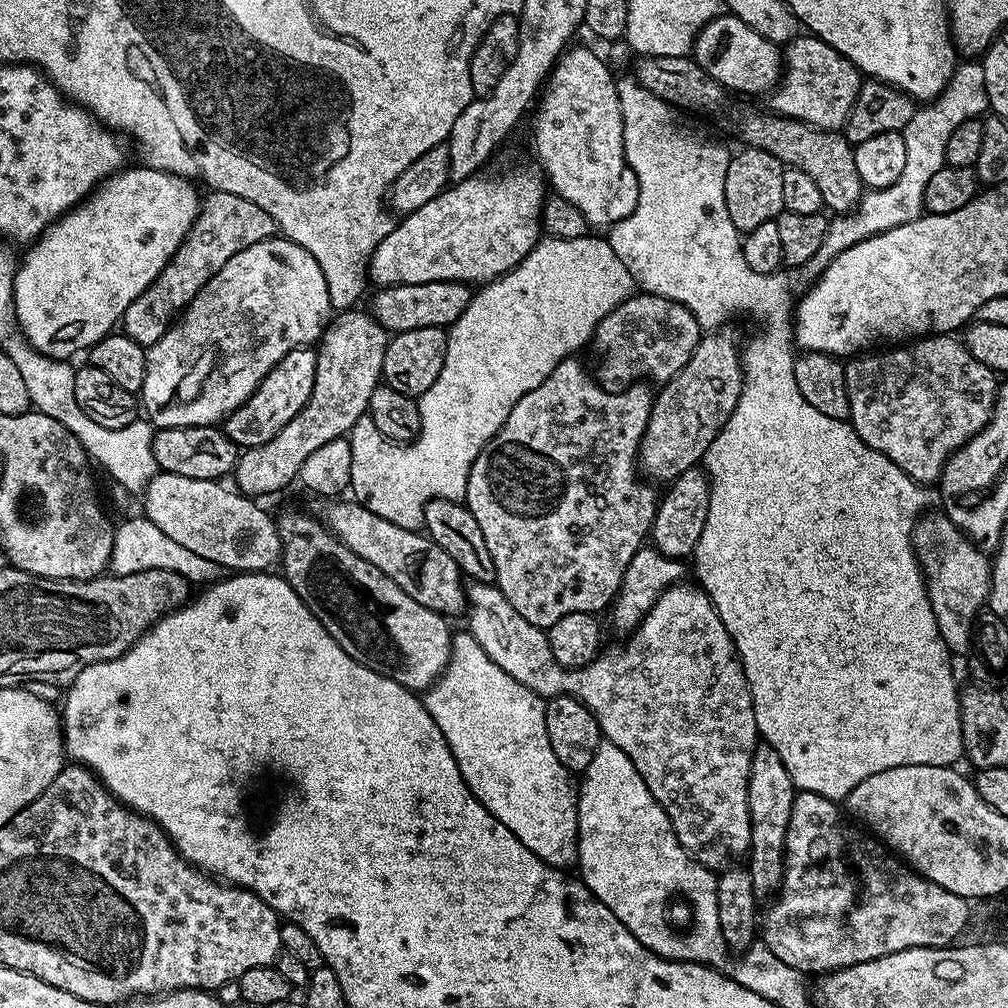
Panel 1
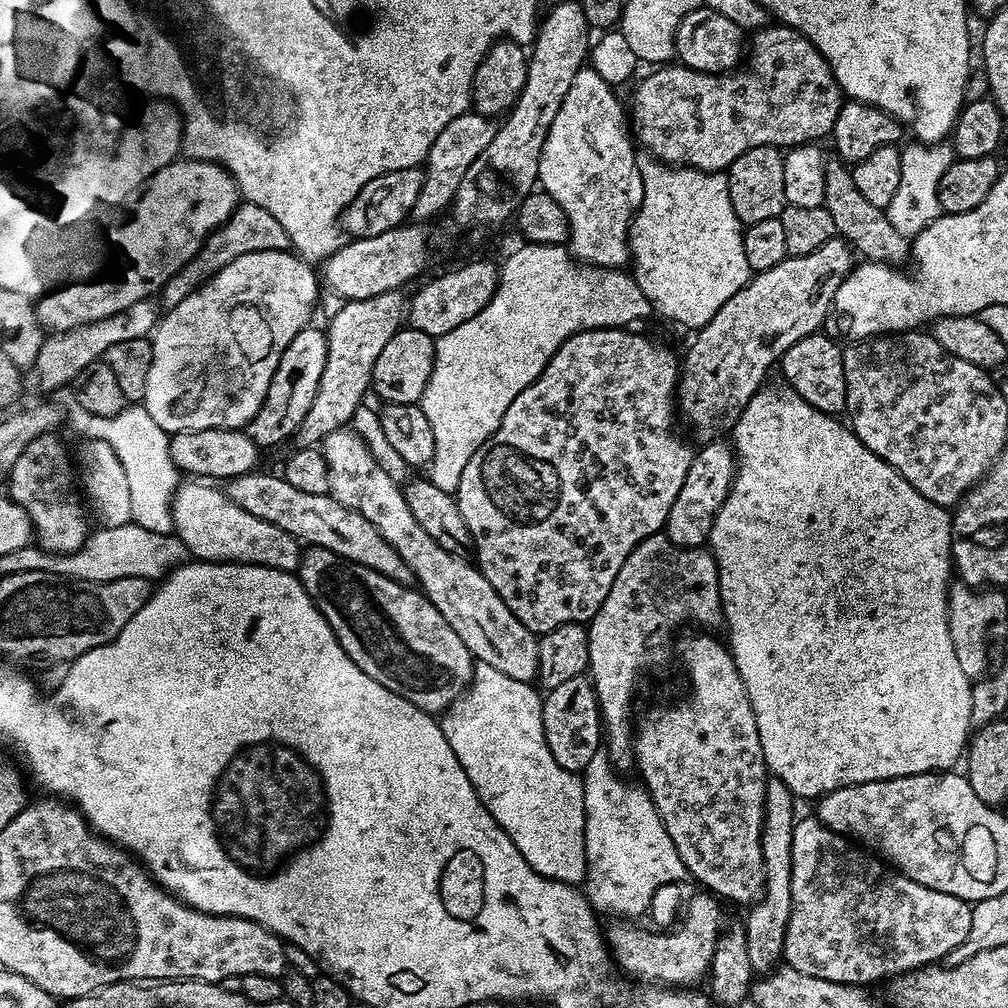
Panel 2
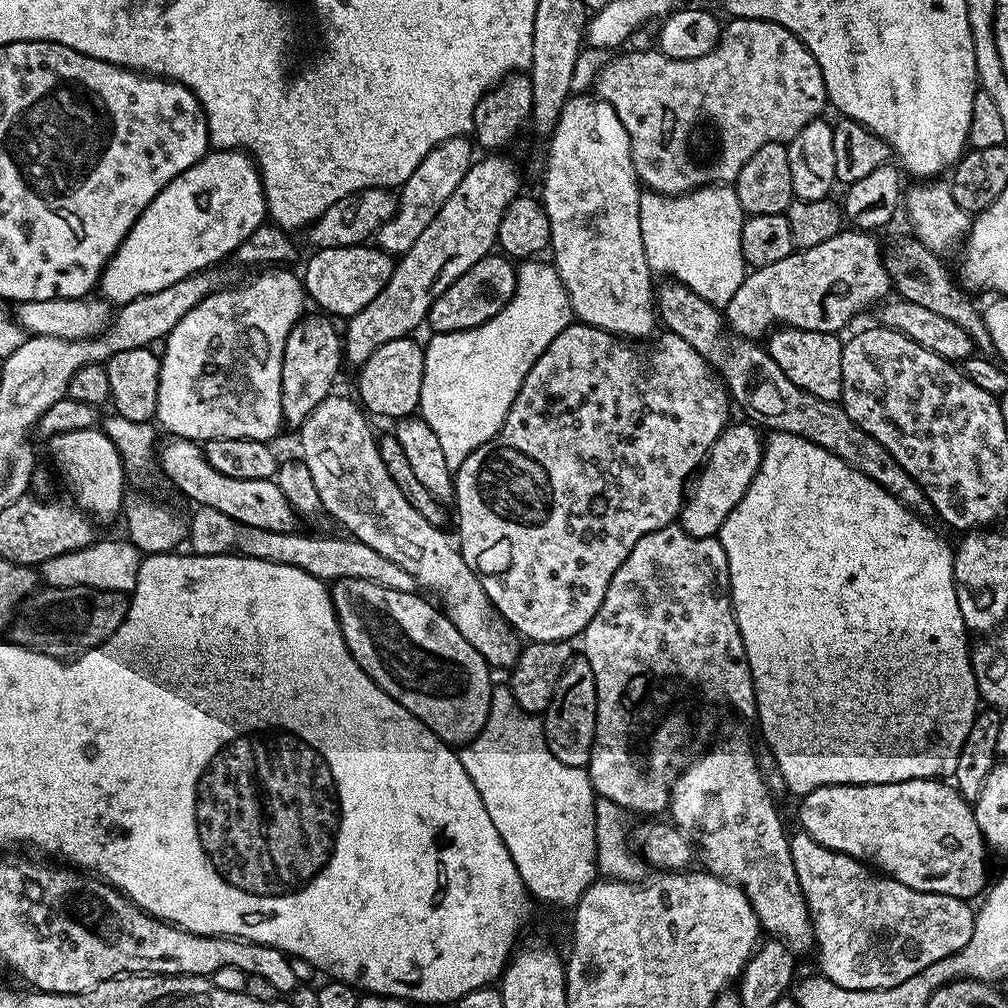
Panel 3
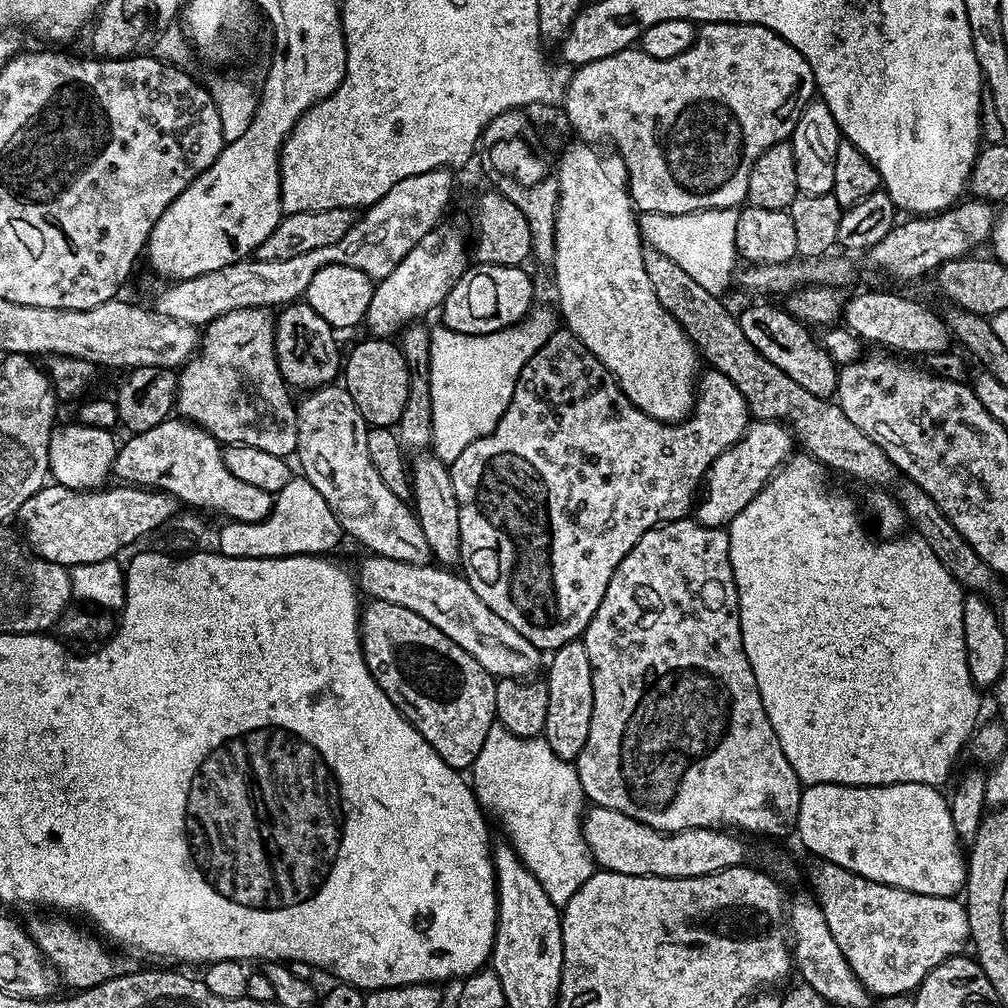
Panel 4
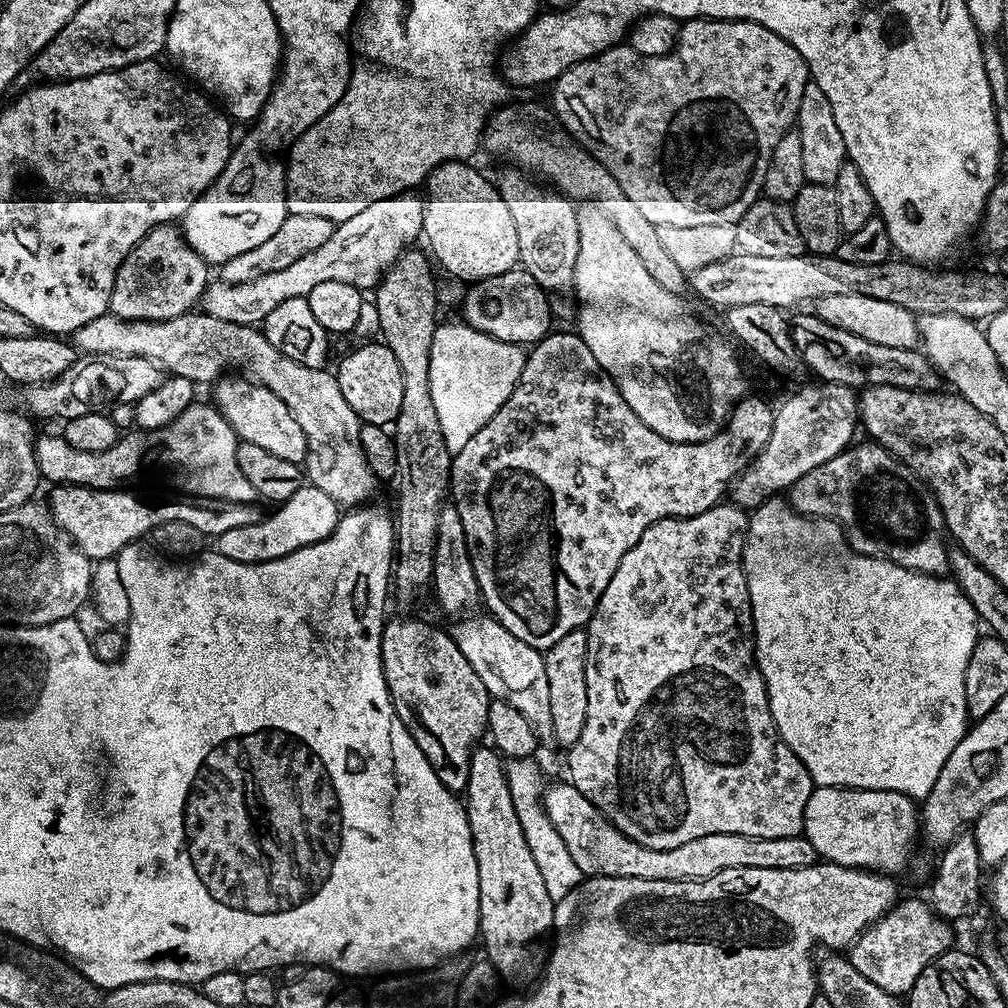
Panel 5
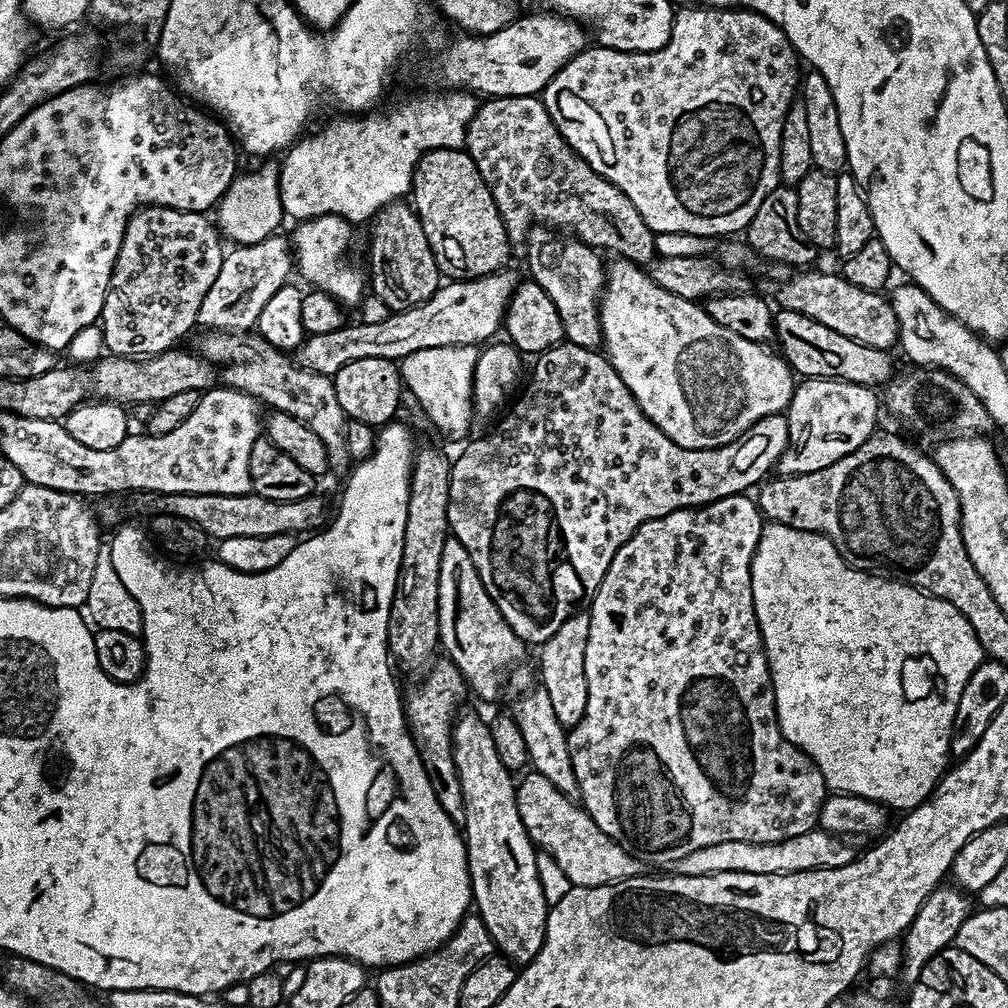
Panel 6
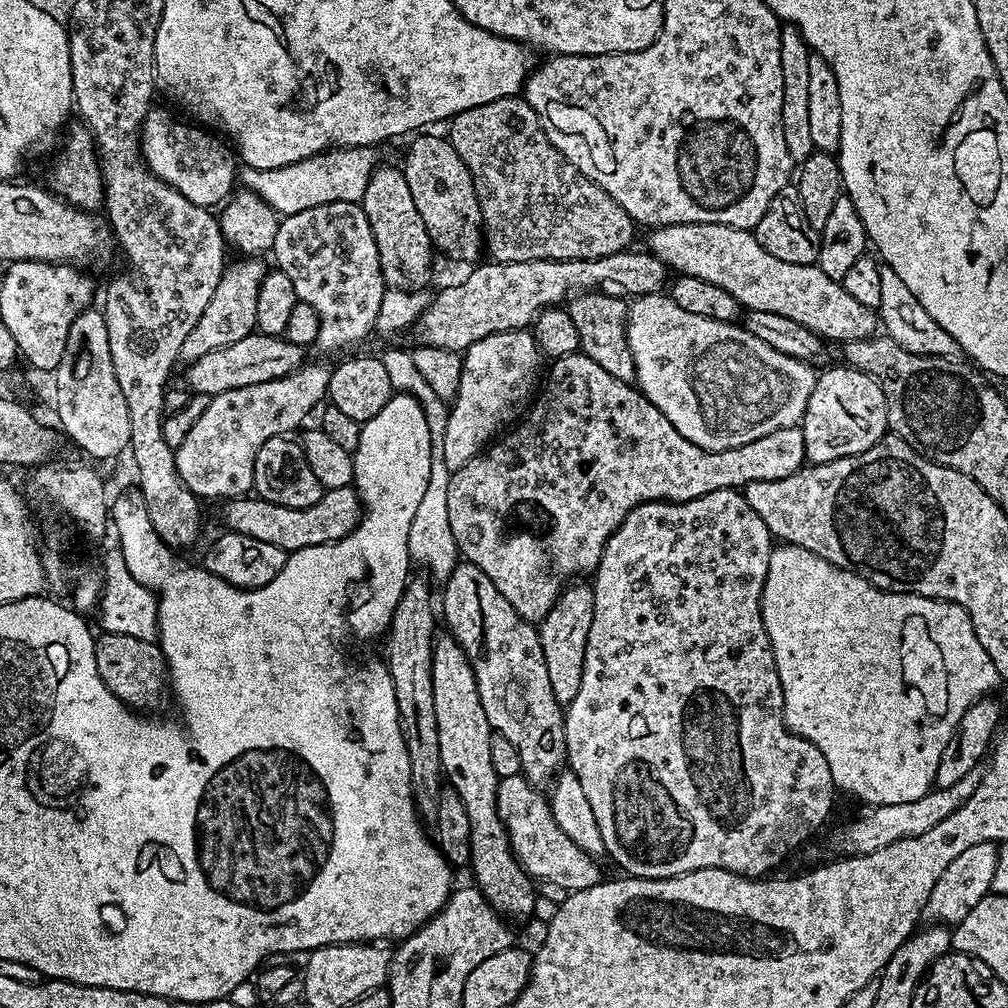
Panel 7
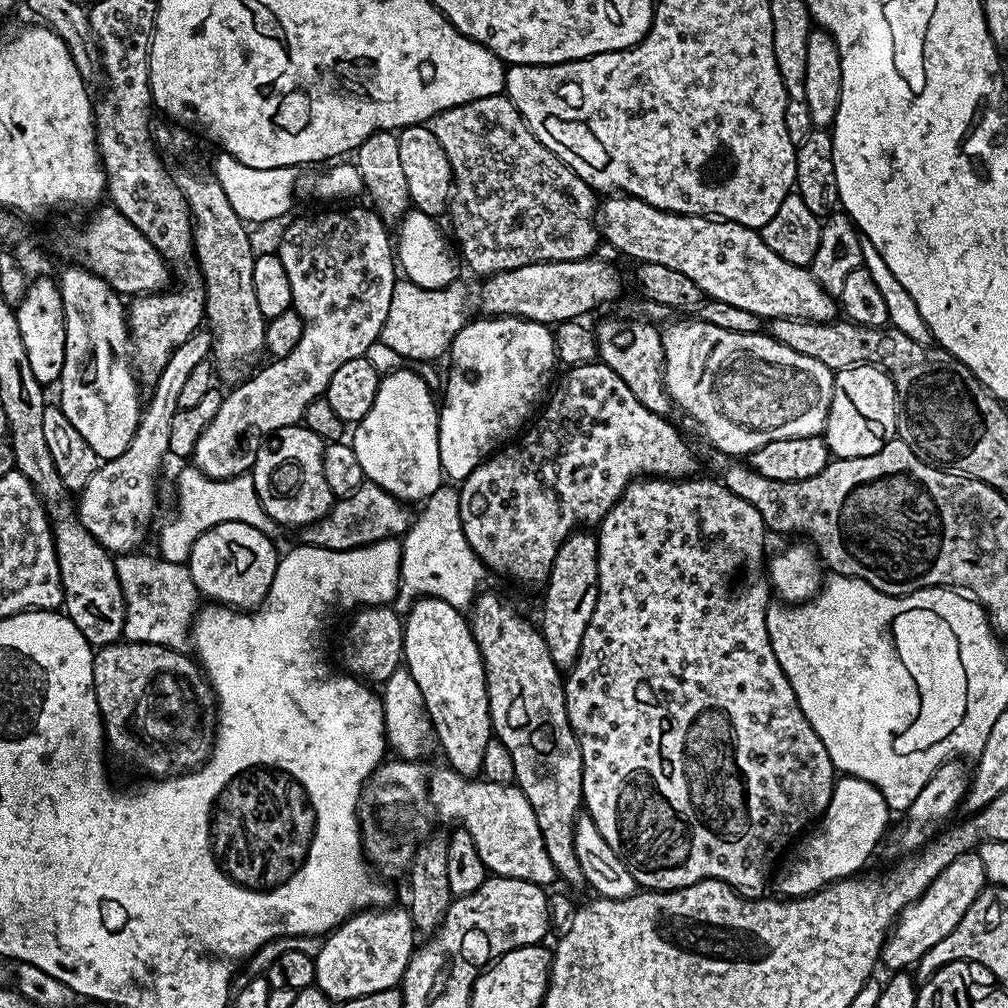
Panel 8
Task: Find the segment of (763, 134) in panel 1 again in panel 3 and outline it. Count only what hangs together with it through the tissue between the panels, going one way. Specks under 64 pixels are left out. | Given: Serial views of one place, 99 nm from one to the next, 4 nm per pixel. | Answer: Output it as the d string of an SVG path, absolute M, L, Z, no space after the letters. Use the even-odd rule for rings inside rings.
M913 238L894 241L889 248L887 245L883 249L882 255L888 277L892 280L892 287L899 299L914 302L942 318L950 318L950 322L958 322L958 326L962 326L962 330L970 334L973 345L981 353L988 354L993 351L990 330L986 330L983 311L979 307L976 309L976 304L972 301L975 299L957 284L953 275L951 278L947 266L943 264L944 260L939 255L932 253L922 242Z

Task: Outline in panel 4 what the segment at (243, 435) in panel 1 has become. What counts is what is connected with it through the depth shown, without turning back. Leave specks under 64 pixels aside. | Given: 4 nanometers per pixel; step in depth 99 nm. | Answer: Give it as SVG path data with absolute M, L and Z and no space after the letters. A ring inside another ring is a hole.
M293 302L279 309L276 321L276 361L285 384L293 389L311 390L333 383L341 375L342 352L336 345L337 333L307 302Z

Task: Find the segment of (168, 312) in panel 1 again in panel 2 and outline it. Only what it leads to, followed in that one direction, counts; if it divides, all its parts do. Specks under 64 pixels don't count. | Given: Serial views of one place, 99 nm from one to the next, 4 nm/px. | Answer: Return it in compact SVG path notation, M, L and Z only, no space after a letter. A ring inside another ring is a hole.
M247 202L241 203L227 223L220 225L209 236L207 243L200 248L199 254L184 269L175 272L165 282L162 289L165 305L168 308L178 306L178 302L182 302L182 298L189 296L195 288L199 288L204 281L222 271L227 264L234 262L234 258L238 258L242 254L262 250L286 252L291 248L292 243L282 226L282 222L278 222L278 218L274 218L274 214L270 214L270 210L262 210L262 206L254 206Z

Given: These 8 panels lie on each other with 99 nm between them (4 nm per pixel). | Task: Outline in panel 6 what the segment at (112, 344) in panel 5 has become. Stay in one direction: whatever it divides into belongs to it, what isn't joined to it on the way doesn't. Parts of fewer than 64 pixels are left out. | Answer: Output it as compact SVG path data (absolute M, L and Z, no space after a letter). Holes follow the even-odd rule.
M205 331L203 335L198 347L199 355L222 369L222 380L227 387L256 397L263 405L268 407L269 404L269 409L298 418L298 422L310 426L310 430L322 438L333 469L349 467L350 457L344 441L346 417L342 406L338 406L333 377L314 374L300 367L280 349L267 344L259 334Z

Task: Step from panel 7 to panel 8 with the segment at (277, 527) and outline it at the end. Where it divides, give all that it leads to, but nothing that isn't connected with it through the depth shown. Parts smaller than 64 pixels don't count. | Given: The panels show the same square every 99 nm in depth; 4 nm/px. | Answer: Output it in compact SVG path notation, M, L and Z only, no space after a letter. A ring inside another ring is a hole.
M365 479L364 483L358 486L358 490L354 490L354 494L339 497L321 520L299 529L299 543L310 548L354 550L374 542L400 538L414 519L413 513L408 513L408 508L407 503L382 490L382 486L378 486L373 480Z

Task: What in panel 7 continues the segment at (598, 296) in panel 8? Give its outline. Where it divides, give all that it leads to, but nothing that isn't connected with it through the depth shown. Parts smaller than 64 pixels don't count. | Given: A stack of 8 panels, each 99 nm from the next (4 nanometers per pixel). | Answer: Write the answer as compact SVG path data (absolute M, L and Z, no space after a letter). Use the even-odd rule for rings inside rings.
M625 250L618 254L610 254L597 260L531 260L530 262L480 262L465 280L444 288L428 301L420 319L416 321L415 331L420 331L421 345L430 348L448 348L452 352L463 353L464 349L474 346L474 342L482 342L482 338L490 338L490 334L499 332L518 332L527 329L536 317L547 308L563 305L569 298L582 292L605 292L607 296L635 298L637 296L654 296L660 288L669 283L669 269L650 250L636 252Z

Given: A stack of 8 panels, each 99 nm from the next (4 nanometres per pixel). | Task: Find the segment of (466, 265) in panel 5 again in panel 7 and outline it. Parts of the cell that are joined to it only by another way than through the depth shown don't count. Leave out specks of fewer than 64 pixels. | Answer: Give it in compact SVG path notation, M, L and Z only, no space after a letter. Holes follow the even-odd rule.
M428 134L415 137L417 140L409 146L402 163L406 186L410 186L410 198L414 198L414 206L418 206L422 222L426 222L426 230L437 253L445 252L452 260L479 261L485 247L484 219L474 190L474 178L470 178L470 170L466 162L458 158L458 150L454 150L451 140L443 135L424 135Z

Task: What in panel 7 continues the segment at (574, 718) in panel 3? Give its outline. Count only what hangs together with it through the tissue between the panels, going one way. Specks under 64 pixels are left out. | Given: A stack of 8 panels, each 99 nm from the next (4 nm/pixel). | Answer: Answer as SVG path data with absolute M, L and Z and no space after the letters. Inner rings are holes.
M572 582L565 587L561 592L560 597L557 598L554 606L549 612L544 615L544 619L539 621L538 631L540 634L540 641L542 642L542 654L546 658L546 671L550 673L550 688L554 690L554 698L558 698L558 702L562 706L567 706L570 702L574 702L574 698L578 695L578 686L582 686L582 670L586 662L586 638L590 638L590 626L594 622L594 594L592 593L592 584L576 584L580 582Z

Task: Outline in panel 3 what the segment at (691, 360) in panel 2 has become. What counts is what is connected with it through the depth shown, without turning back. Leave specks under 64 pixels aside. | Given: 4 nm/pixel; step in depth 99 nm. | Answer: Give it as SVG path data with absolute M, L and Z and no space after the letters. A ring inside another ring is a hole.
M841 230L838 234L834 234L834 238L818 242L818 246L794 250L786 258L781 258L771 266L751 269L745 275L742 286L734 290L734 298L730 298L730 302L726 305L727 327L735 335L745 338L767 337L777 326L843 333L843 328L863 308L870 307L875 300L883 301L893 291L892 280L888 277L884 265L882 244L872 236L875 235L868 230Z

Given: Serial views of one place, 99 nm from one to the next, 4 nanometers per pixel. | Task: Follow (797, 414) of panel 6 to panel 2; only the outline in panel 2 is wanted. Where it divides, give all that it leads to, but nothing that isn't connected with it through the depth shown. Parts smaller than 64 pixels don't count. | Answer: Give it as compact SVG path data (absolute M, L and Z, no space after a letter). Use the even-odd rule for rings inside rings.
M718 439L697 447L690 462L690 470L686 470L686 482L682 482L682 490L678 490L678 498L674 498L674 506L670 506L668 521L663 526L668 540L680 548L707 545L714 518L722 502L726 502L735 476L736 453L731 443Z

